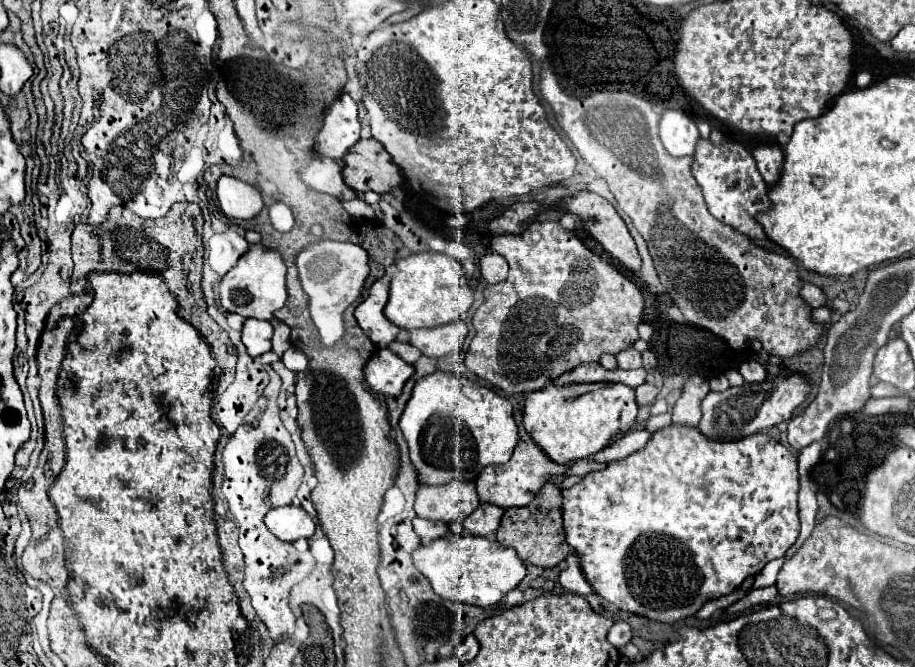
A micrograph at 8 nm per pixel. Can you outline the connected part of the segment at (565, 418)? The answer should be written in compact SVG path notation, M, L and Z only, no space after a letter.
M553 383L525 395L523 427L535 445L555 463L569 465L573 461L595 455L611 441L631 429L637 415L635 389L623 383L591 385L589 393L565 397L564 387Z

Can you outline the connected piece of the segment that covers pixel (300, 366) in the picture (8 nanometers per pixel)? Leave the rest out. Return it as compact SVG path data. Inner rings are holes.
M287 349L285 353L283 353L283 363L287 365L287 367L291 367L291 371L295 371L295 373L299 373L299 371L305 371L307 369L307 365L309 365L309 359L307 359L307 355L303 353L303 351L299 351L299 349Z

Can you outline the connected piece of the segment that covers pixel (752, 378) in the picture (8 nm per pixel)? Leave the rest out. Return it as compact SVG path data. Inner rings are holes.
M745 361L745 363L741 363L739 371L741 371L741 375L743 375L743 379L747 383L761 383L761 379L765 377L765 369L757 361Z

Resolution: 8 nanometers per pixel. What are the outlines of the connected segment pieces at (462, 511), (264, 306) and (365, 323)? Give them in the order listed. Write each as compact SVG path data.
M451 481L447 485L419 483L415 511L433 521L463 521L481 505L473 481Z
M261 243L249 245L247 253L239 257L237 265L221 279L219 293L221 293L221 309L229 313L237 313L243 317L255 317L271 321L277 309L281 309L287 301L285 289L285 273L287 267L279 255L279 251L267 249Z
M389 275L377 279L369 291L369 297L355 307L355 319L359 327L377 347L387 347L399 333L399 327L383 315L383 307L389 299L389 281Z

